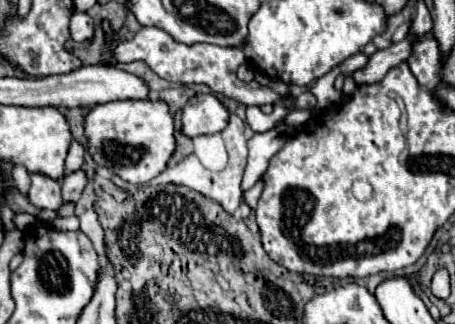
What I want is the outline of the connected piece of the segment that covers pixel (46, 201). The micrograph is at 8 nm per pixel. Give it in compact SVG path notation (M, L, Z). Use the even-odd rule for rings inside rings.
M31 174L31 190L29 200L37 208L57 210L63 202L61 198L61 182L55 178L49 178L45 174Z

